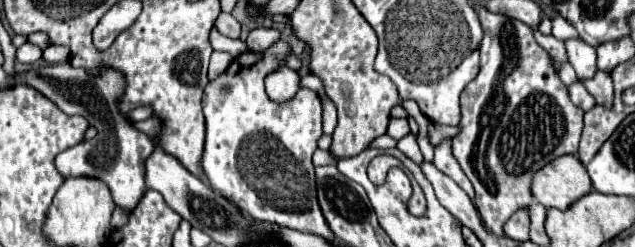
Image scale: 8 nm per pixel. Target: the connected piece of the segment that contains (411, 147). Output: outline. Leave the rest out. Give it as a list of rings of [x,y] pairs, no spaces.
[[[410,133],[406,139],[400,139],[400,141],[398,141],[398,149],[400,149],[406,157],[410,157],[416,165],[422,165],[424,157],[422,157],[420,147],[418,147],[418,143],[416,143],[416,137],[414,137],[412,133]]]

